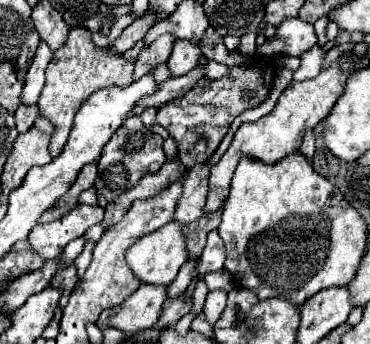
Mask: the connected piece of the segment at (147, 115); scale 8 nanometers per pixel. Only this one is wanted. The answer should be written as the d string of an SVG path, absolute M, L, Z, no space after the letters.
M146 108L146 110L140 114L140 120L142 120L144 126L146 126L148 130L152 130L154 134L158 134L158 136L162 136L162 138L168 138L168 132L156 122L156 108Z

